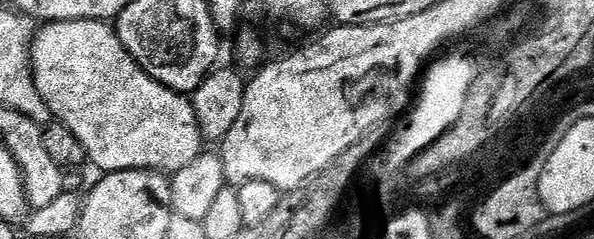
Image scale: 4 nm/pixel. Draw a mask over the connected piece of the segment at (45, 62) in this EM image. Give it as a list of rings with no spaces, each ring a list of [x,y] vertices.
[[[57,20],[45,23],[32,42],[32,77],[36,80],[39,93],[42,94],[46,106],[52,111],[53,117],[59,123],[66,125],[74,134],[74,138],[78,138],[78,142],[82,142],[82,146],[86,146],[89,161],[93,165],[96,163],[101,168],[101,173],[148,169],[151,172],[174,174],[178,170],[190,166],[205,151],[206,141],[191,99],[185,93],[170,90],[166,86],[162,86],[162,82],[150,78],[150,74],[146,74],[146,70],[142,70],[135,58],[128,53],[126,46],[122,46],[120,35],[117,34],[111,23],[102,20]]]

